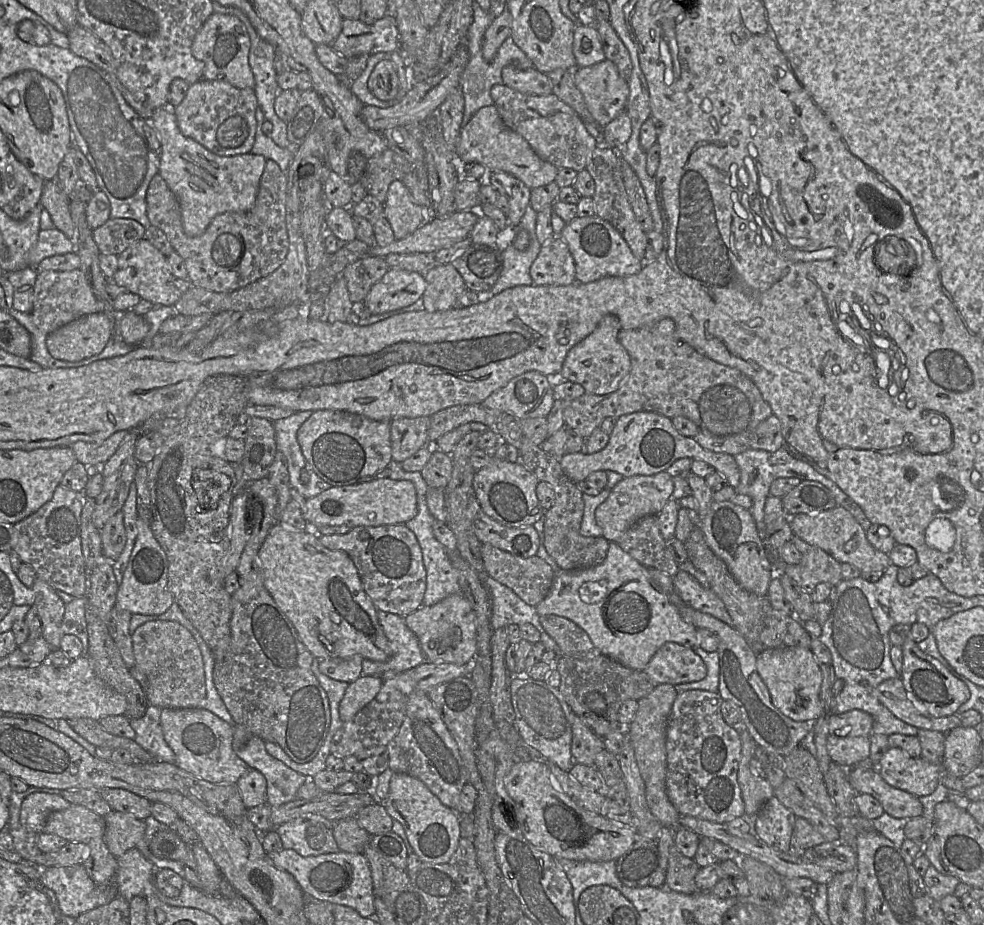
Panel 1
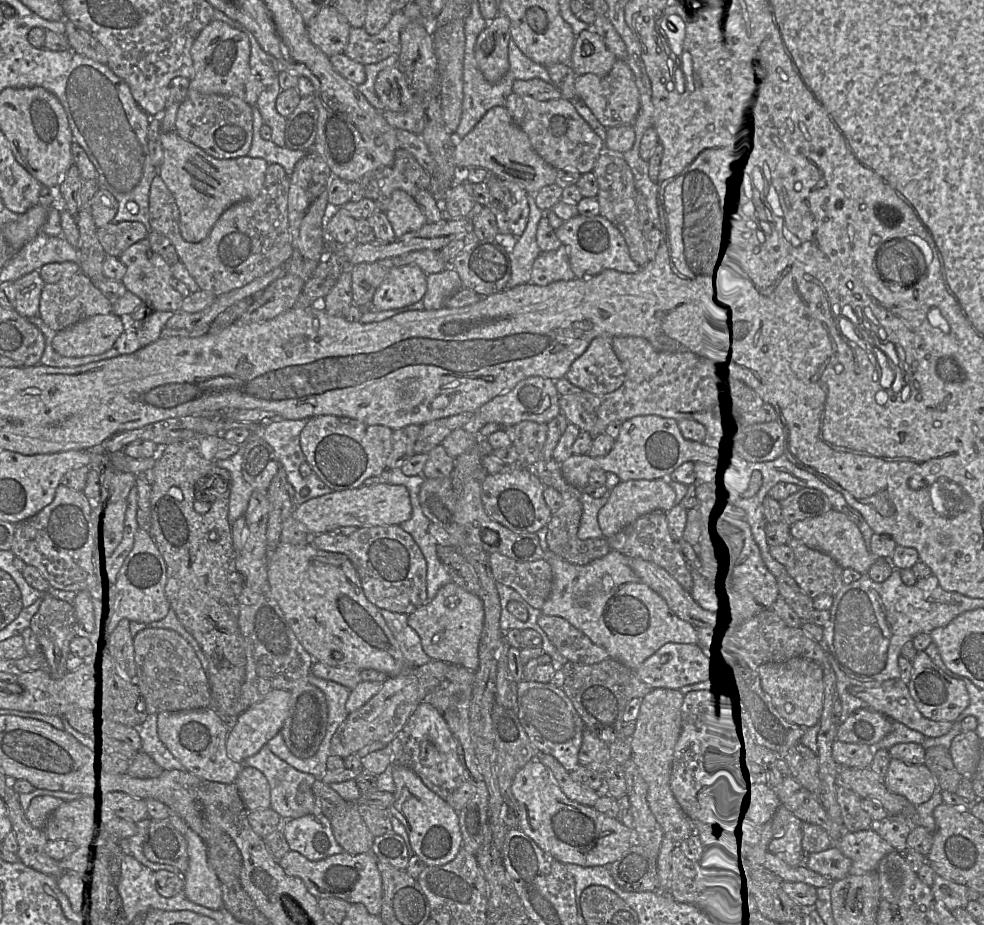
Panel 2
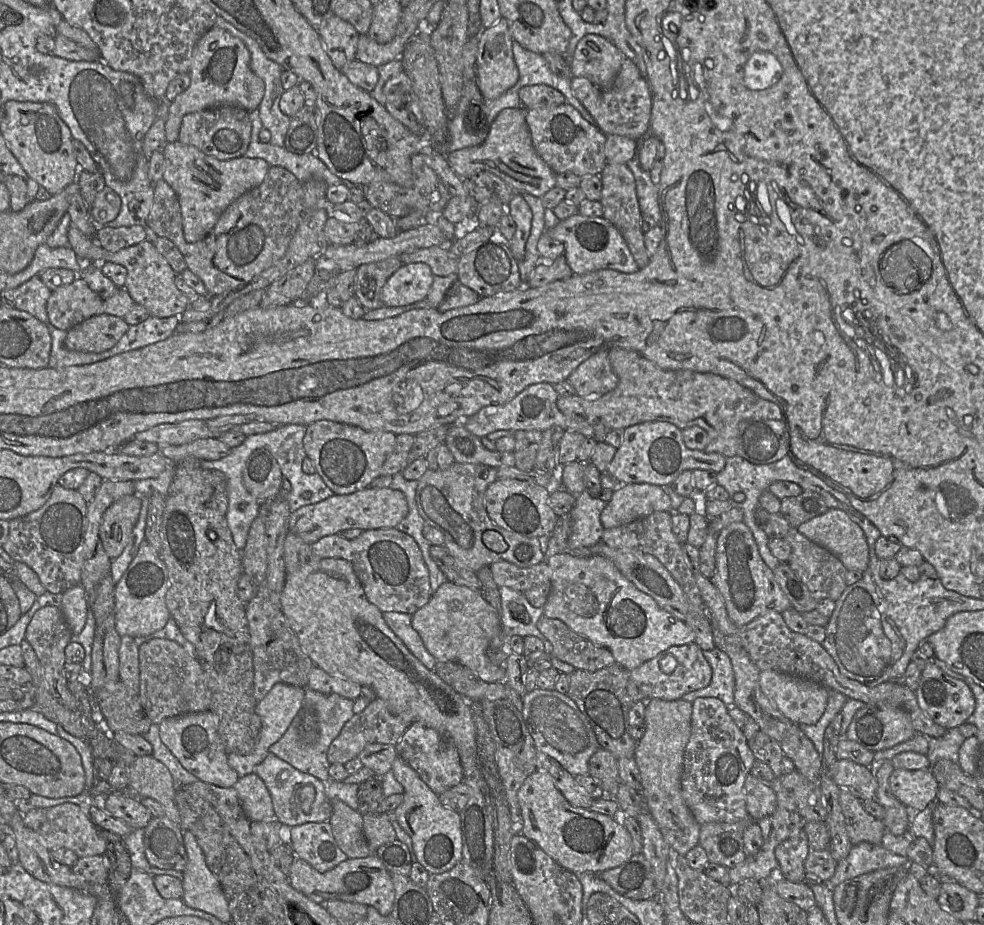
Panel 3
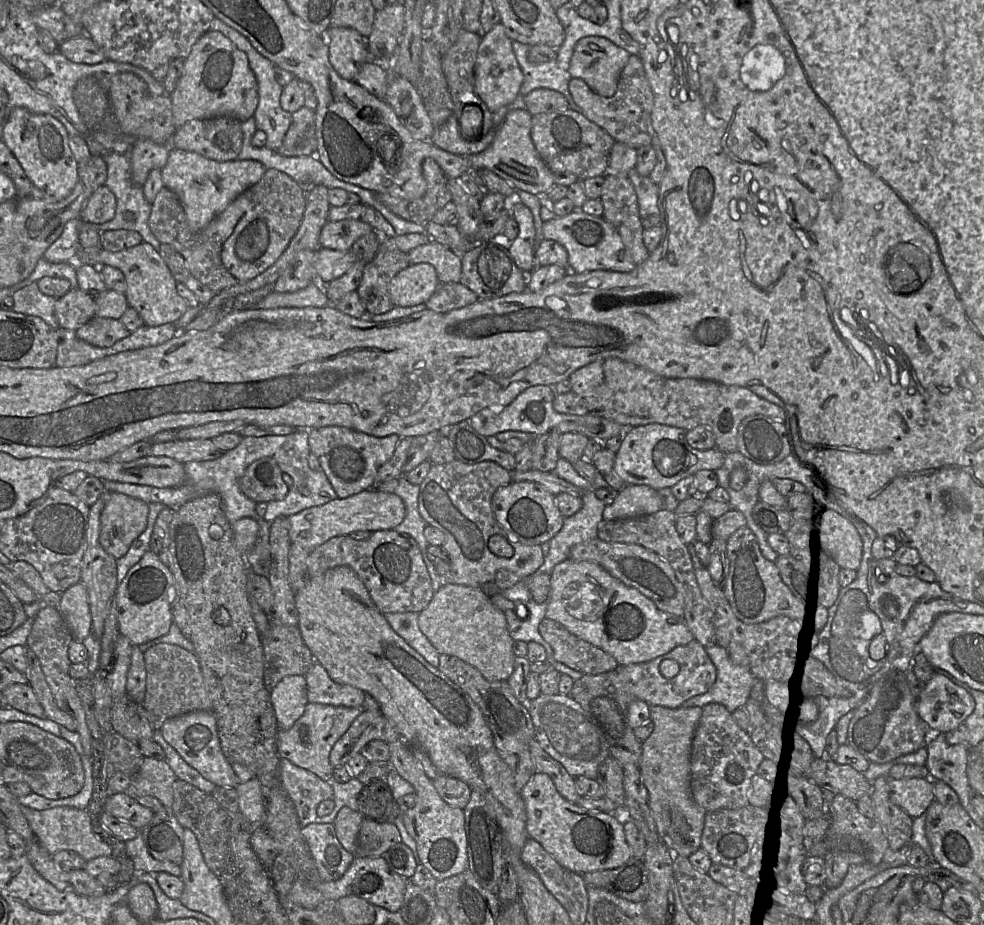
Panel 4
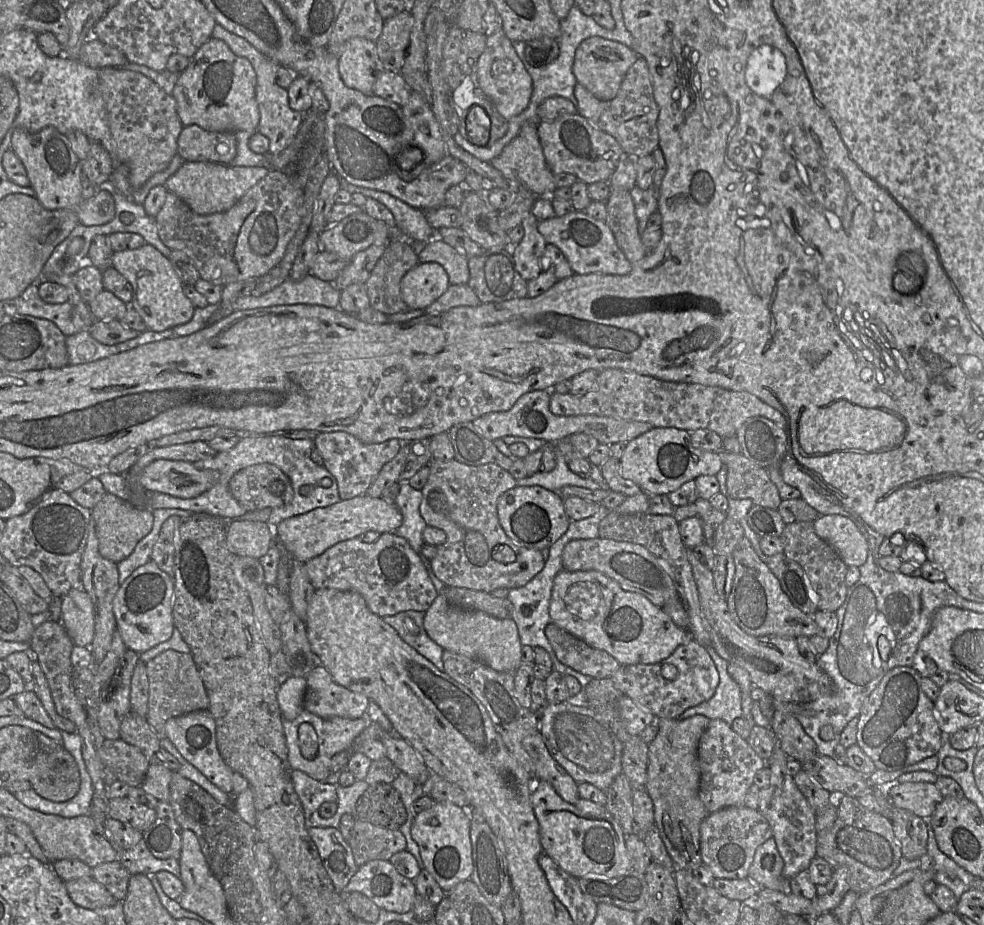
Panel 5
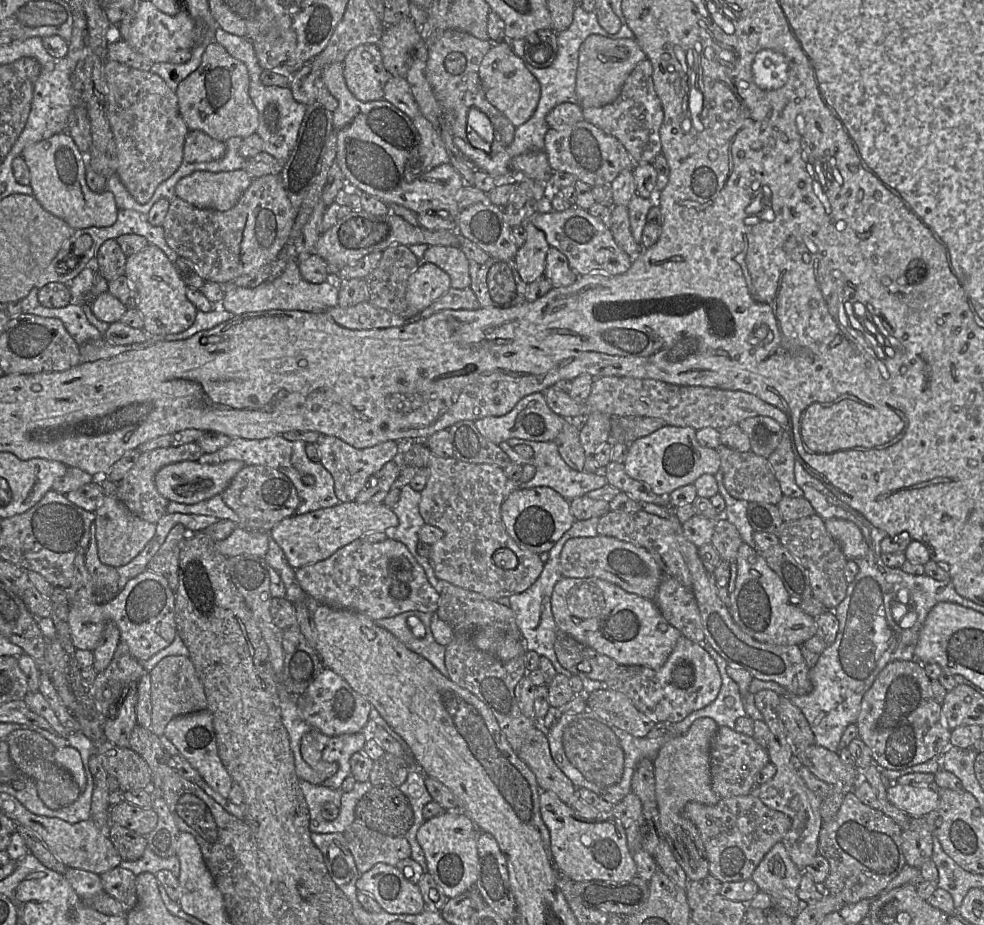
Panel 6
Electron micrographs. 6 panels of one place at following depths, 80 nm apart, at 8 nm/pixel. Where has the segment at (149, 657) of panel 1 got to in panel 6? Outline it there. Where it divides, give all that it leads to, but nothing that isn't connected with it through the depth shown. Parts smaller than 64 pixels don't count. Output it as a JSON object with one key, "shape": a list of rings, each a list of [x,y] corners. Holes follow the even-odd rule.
{"shape":[[[167,656],[149,672],[151,680],[151,728],[158,737],[164,736],[168,723],[178,717],[208,711],[205,687],[190,657]]]}

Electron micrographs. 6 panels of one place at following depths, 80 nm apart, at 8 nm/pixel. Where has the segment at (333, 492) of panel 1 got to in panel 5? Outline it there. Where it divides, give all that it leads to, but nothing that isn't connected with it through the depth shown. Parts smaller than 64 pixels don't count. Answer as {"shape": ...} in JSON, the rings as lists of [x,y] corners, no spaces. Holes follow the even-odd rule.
{"shape":[[[365,494],[287,518],[272,528],[275,532],[275,542],[281,542],[294,560],[305,564],[339,542],[359,538],[370,531],[381,534],[393,532],[401,526],[402,519],[402,514],[394,503]]]}

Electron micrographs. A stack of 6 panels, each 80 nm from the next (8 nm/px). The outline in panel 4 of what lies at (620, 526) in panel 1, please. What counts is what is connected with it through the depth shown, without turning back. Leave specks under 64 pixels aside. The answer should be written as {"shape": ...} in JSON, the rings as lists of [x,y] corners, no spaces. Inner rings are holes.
{"shape":[[[625,485],[613,503],[606,505],[603,520],[617,520],[649,515],[663,509],[658,490],[647,485]]]}

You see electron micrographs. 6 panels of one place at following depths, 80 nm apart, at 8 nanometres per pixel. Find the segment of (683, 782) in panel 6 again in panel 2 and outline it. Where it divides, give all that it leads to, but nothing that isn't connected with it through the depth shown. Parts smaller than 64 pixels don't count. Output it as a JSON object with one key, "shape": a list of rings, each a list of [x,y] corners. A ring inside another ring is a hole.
{"shape":[[[652,689],[641,701],[631,738],[631,758],[647,784],[647,802],[664,836],[675,844],[695,835],[695,826],[675,799],[670,786],[675,745],[682,730],[681,707],[684,695],[675,689]]]}

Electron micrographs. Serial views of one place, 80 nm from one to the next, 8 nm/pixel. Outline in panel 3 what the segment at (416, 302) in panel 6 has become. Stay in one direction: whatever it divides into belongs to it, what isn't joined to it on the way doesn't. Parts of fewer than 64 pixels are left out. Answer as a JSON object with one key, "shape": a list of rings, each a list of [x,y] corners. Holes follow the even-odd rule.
{"shape":[[[425,263],[402,265],[382,287],[383,306],[401,307],[425,300],[434,275]]]}

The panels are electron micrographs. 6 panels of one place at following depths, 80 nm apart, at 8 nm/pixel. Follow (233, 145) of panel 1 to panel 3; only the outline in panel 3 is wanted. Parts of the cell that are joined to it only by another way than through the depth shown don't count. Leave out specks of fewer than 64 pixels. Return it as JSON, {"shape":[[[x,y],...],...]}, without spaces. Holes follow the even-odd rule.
{"shape":[[[221,105],[186,114],[179,130],[179,142],[191,145],[218,160],[241,157],[248,149],[251,138],[249,112],[235,105]]]}

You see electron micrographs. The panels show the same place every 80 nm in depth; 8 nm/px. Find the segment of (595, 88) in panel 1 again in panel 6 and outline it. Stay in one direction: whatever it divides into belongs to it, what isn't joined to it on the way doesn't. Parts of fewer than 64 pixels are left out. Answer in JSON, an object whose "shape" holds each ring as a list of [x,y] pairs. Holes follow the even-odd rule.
{"shape":[[[648,59],[641,61],[633,69],[614,102],[602,107],[583,108],[582,113],[585,121],[615,137],[636,164],[652,163],[661,153],[660,128],[664,112],[654,87],[653,67]]]}

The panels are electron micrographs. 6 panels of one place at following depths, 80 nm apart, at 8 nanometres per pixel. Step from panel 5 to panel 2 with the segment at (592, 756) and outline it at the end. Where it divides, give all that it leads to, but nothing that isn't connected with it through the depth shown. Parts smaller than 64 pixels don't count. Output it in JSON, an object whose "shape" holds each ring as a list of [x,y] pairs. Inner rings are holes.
{"shape":[[[522,680],[517,683],[517,704],[517,717],[537,752],[553,756],[569,773],[576,770],[586,726],[563,690],[550,683]]]}

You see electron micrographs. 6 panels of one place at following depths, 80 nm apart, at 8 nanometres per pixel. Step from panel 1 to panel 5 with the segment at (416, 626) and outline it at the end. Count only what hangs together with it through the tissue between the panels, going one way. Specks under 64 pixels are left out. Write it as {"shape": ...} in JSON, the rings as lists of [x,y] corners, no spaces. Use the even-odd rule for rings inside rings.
{"shape":[[[439,593],[424,612],[423,627],[430,639],[443,650],[477,660],[493,670],[515,673],[521,664],[522,644],[517,626],[511,618],[498,619],[482,611],[453,607]]]}

